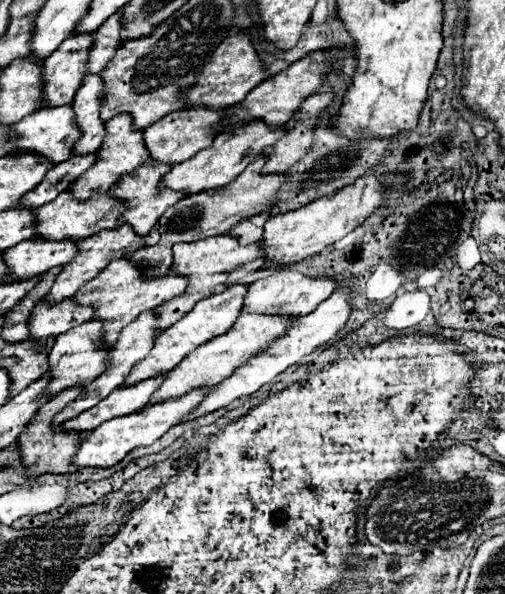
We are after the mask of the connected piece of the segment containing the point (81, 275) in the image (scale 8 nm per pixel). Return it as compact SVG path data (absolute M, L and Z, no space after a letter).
M123 224L119 228L111 228L111 230L99 230L95 236L89 236L89 238L83 238L83 240L77 240L75 244L79 244L79 256L75 256L75 260L71 260L69 264L65 264L53 284L53 288L47 292L47 296L43 298L49 306L65 300L65 298L71 298L87 280L93 280L107 264L111 264L111 260L119 260L121 256L127 256L129 252L135 252L143 246L149 246L149 244L155 244L159 240L159 230L155 226L155 230L151 230L149 236L139 236L133 232L131 226Z

